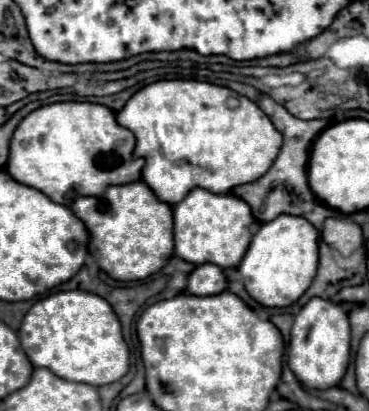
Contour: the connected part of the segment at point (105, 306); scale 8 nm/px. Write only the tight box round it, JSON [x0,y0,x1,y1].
[19,290,129,386]

